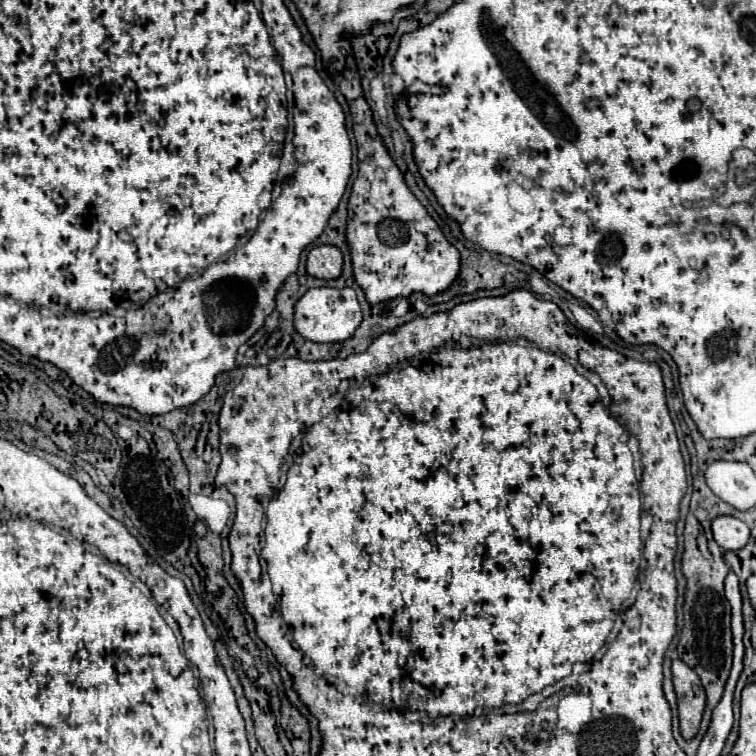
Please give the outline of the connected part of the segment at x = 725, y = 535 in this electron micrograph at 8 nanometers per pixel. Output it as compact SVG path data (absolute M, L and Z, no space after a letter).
M733 515L715 517L713 523L711 523L711 531L713 531L715 541L723 549L737 551L749 541L749 527L741 519L737 519Z

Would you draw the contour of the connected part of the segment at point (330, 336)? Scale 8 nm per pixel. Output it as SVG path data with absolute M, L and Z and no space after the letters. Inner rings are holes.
M315 287L309 289L295 305L295 329L309 341L315 343L339 343L353 337L355 329L363 321L363 311L357 303L355 291L351 287Z

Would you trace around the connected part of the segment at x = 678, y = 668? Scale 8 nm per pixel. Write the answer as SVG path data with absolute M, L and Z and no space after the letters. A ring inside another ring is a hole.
M675 659L671 665L673 687L677 693L679 705L679 723L683 739L691 739L699 731L699 723L705 709L705 689L701 695L701 681L693 669L689 669L681 659Z

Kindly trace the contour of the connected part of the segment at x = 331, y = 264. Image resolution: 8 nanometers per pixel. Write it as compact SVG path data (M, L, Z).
M333 245L313 247L307 257L307 273L319 279L337 279L343 269L343 255Z

